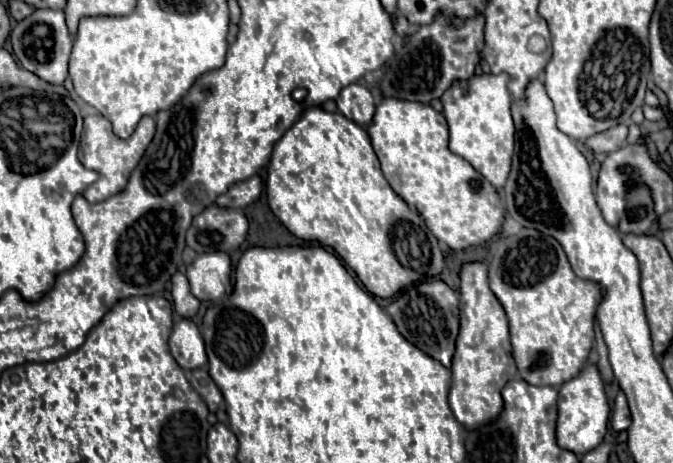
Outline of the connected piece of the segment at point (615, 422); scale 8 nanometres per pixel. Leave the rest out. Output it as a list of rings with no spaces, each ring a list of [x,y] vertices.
[[[623,392],[617,394],[615,398],[615,406],[613,406],[613,414],[611,414],[611,428],[621,432],[627,430],[631,424],[631,414],[629,414],[629,406],[627,406],[627,398]]]

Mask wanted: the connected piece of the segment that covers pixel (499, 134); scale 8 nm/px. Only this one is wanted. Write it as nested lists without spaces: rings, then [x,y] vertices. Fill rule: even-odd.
[[[475,74],[473,80],[455,84],[441,96],[443,114],[449,122],[449,150],[465,158],[479,174],[497,186],[497,190],[507,182],[515,142],[515,124],[511,116],[513,98],[507,86],[509,76],[505,74]]]

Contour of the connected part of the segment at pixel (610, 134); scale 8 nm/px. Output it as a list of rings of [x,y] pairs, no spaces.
[[[617,124],[597,136],[591,136],[589,140],[585,140],[585,144],[593,150],[593,152],[601,152],[601,154],[609,154],[617,148],[621,148],[627,140],[627,124]]]

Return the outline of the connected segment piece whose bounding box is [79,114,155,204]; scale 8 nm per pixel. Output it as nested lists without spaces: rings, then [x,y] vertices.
[[[89,114],[85,116],[85,130],[81,136],[81,146],[79,146],[79,162],[87,168],[87,170],[95,170],[99,174],[99,182],[91,184],[85,190],[85,200],[95,204],[101,200],[107,200],[113,194],[123,192],[123,188],[129,182],[129,174],[131,170],[137,166],[141,154],[145,152],[145,148],[149,146],[149,142],[155,136],[155,120],[151,116],[143,116],[141,122],[137,124],[133,136],[129,140],[121,140],[113,134],[109,120],[105,120],[101,114]]]

